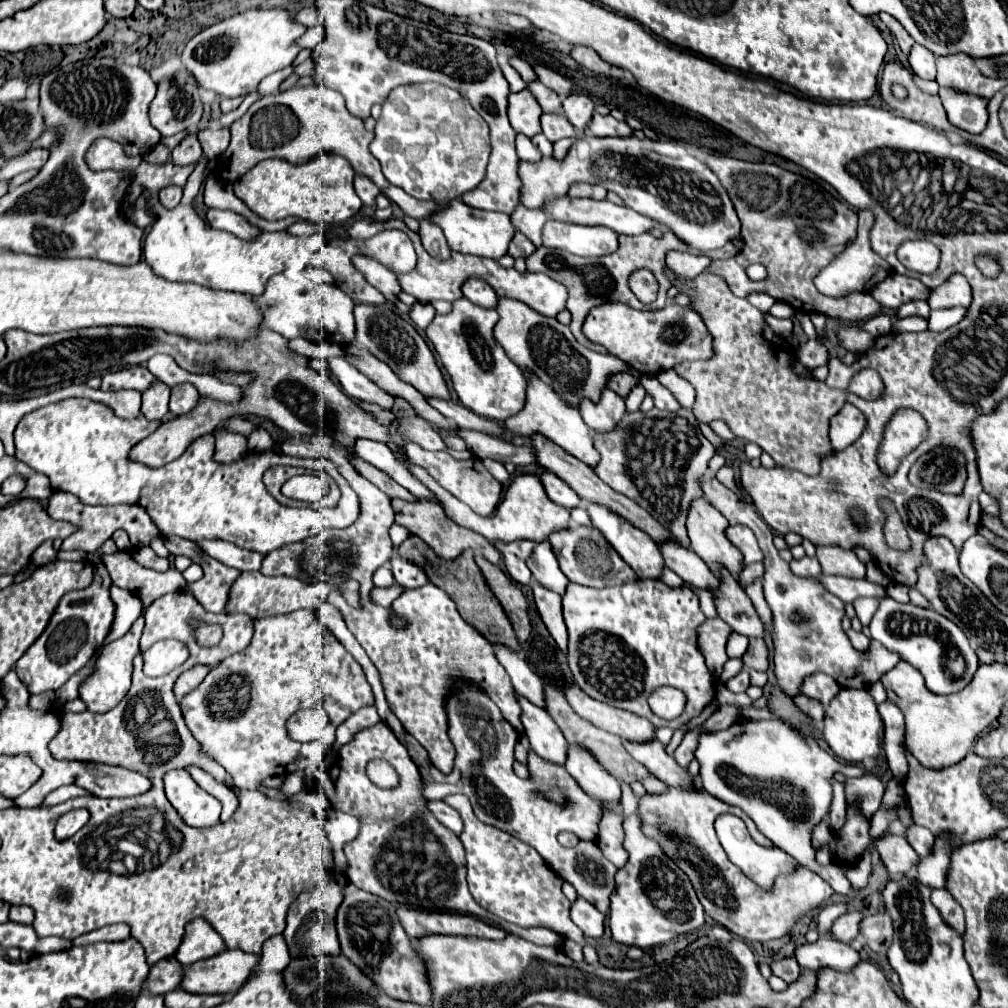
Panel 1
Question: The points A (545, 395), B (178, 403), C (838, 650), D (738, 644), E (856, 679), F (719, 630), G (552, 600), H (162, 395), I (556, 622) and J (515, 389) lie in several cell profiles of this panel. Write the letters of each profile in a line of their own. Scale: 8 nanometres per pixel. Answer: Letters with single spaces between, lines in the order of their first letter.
A
B
C E
D
F
G I
H
J

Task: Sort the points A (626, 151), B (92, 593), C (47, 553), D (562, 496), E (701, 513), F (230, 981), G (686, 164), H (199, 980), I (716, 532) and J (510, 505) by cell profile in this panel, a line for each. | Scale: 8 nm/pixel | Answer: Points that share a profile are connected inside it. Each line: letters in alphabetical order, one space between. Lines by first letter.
A G
B
C
D
E I
F H
J

